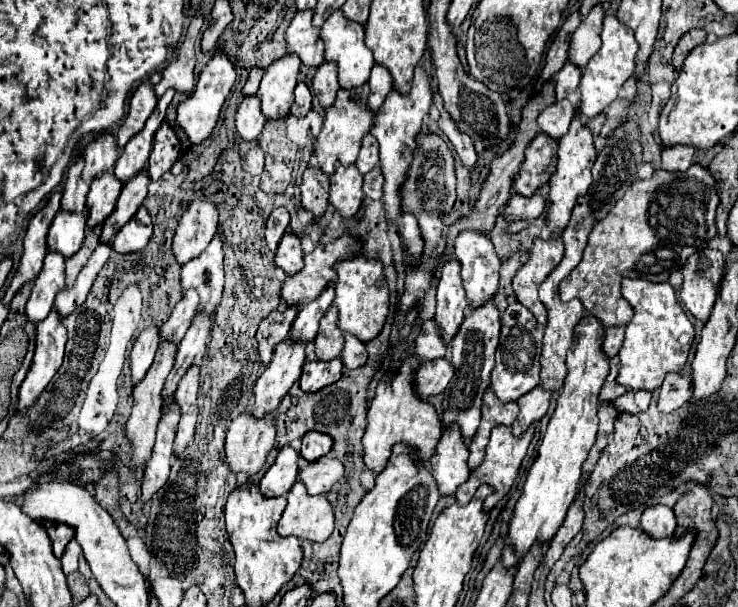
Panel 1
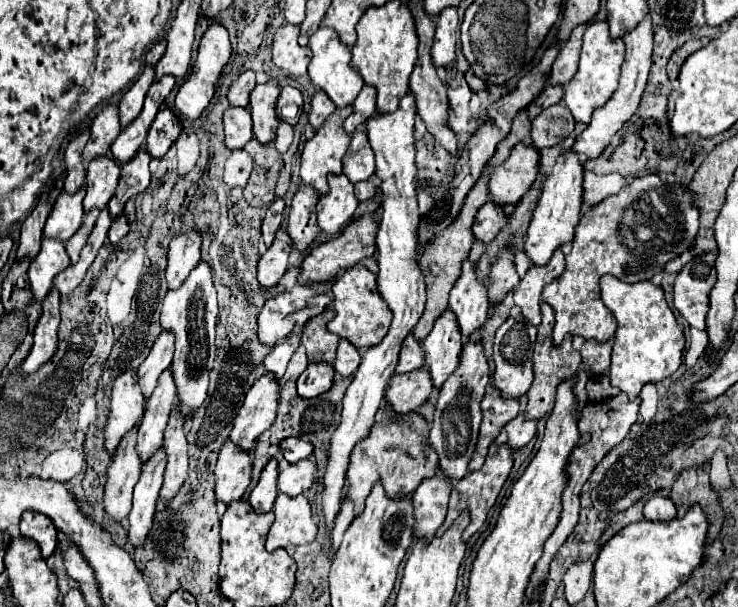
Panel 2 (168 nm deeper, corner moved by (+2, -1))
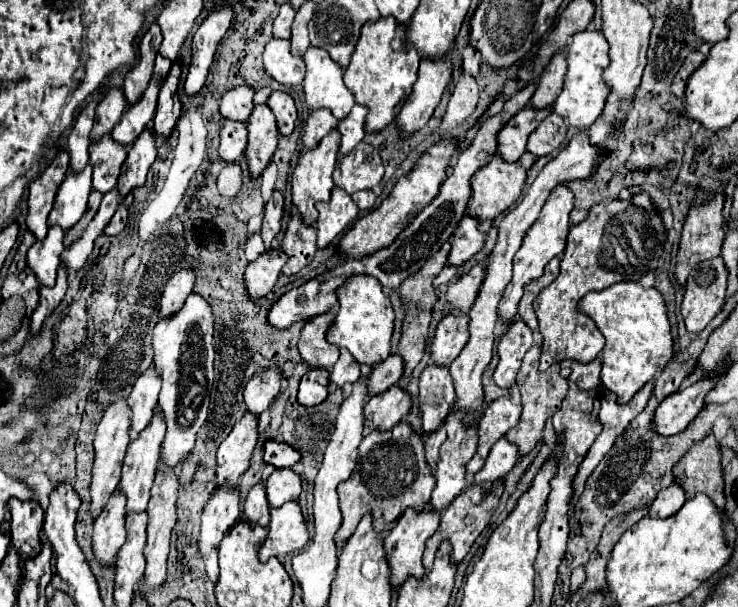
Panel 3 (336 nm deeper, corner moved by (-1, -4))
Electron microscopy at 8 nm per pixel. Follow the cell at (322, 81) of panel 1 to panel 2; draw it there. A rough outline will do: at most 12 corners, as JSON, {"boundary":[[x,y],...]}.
{"boundary":[[316,91],[308,113],[312,129],[318,131],[336,107],[322,91]]}

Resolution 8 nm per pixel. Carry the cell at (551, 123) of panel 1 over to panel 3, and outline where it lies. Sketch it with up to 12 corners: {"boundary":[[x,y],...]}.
{"boundary":[[551,112],[529,136],[535,156],[553,154],[565,142],[567,124]]}

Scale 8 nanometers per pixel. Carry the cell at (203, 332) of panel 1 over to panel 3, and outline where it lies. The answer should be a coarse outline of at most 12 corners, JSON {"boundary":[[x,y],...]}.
{"boundary":[[165,420],[151,424],[129,444],[119,488],[127,512],[147,510]]}

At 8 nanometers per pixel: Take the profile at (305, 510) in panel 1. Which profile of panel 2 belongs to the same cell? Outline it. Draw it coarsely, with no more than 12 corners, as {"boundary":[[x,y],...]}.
{"boundary":[[280,493],[268,551],[314,541],[318,527],[304,495]]}

